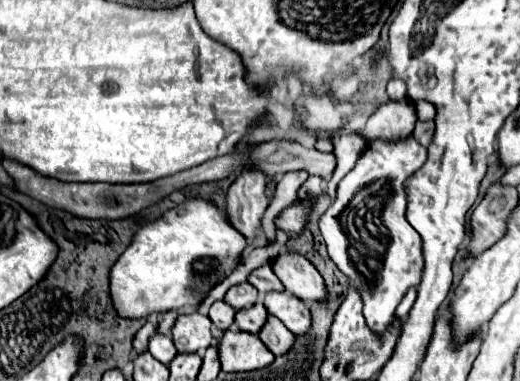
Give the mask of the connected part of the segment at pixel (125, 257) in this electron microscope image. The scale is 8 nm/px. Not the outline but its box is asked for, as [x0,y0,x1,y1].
[111,198,245,318]

